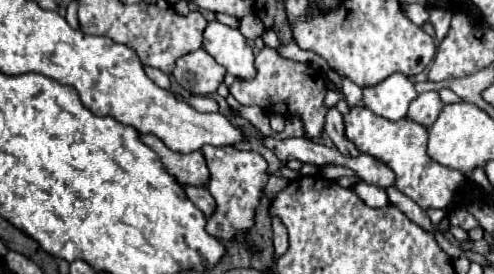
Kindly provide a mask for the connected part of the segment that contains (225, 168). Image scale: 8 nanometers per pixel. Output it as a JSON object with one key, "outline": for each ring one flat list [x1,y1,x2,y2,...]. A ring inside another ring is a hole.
{"outline":[[205,145,201,151,209,167,207,189,215,199,215,211,207,217,207,233,223,241,233,241,239,235,247,235,249,229,255,225,255,211,271,177,267,161,255,151,237,149,233,145]]}

